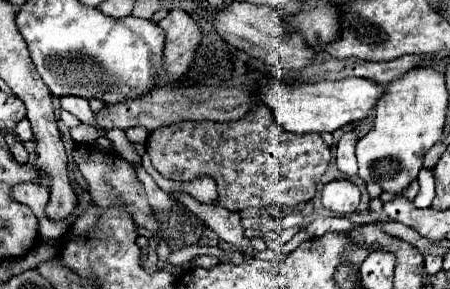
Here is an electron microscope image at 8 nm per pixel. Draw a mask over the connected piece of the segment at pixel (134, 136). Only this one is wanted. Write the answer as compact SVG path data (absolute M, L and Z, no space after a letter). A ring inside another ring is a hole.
M137 126L125 130L125 134L127 134L129 142L133 142L133 144L145 144L147 136L149 136L149 132L145 128L137 128Z

